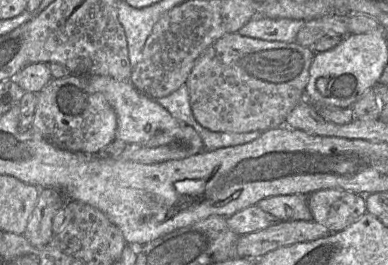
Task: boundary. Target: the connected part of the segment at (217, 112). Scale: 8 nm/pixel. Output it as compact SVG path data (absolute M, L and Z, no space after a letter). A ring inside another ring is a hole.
M238 32L224 35L198 57L187 79L194 118L213 132L244 133L283 126L288 114L305 98L314 54L310 47L295 41L268 41L242 36Z

